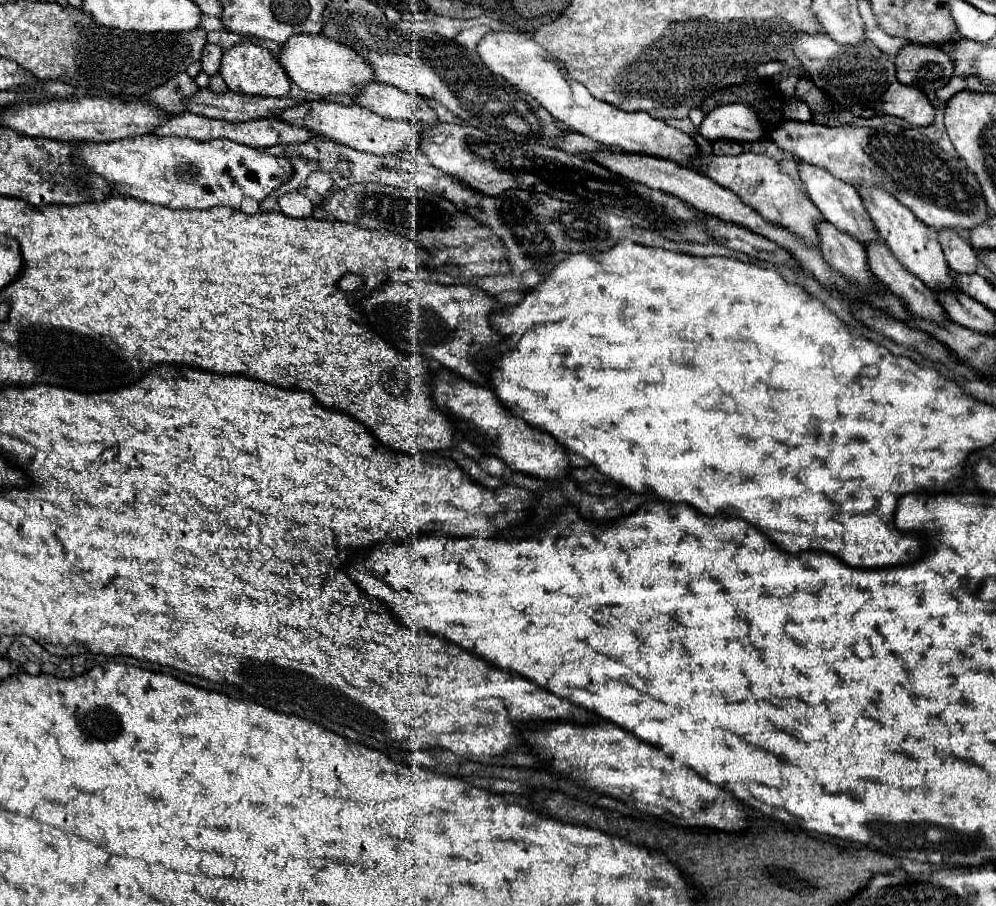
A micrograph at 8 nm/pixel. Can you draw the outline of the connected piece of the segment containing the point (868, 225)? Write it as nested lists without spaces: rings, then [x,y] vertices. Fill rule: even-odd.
[[[802,161],[798,165],[798,173],[800,173],[800,179],[802,179],[804,187],[806,187],[808,199],[820,209],[820,213],[826,217],[826,221],[830,221],[838,229],[850,233],[860,243],[870,243],[870,241],[878,239],[878,231],[874,229],[874,223],[868,217],[868,213],[866,213],[866,209],[862,205],[862,199],[858,197],[858,193],[856,193],[856,189],[852,185],[846,185],[844,181],[838,181],[828,169],[820,169],[818,165],[802,163]]]

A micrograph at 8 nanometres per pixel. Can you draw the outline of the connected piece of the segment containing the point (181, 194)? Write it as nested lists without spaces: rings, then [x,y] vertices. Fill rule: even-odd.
[[[142,135],[112,143],[78,143],[76,161],[94,173],[102,173],[122,197],[134,197],[170,209],[210,209],[216,205],[238,209],[244,197],[262,203],[292,177],[292,165],[286,157],[274,157],[228,139],[200,143],[180,137]]]

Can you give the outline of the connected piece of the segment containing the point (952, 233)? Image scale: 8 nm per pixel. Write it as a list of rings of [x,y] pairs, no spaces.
[[[942,229],[938,231],[938,241],[942,245],[942,251],[946,253],[948,265],[956,273],[976,273],[978,255],[974,253],[970,237],[966,233],[960,235],[960,231],[956,229]]]

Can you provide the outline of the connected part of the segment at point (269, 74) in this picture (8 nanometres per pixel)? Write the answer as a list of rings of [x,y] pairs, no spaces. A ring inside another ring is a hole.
[[[240,43],[224,51],[220,75],[226,81],[228,89],[234,93],[246,93],[246,95],[262,95],[262,97],[286,97],[290,93],[290,79],[278,59],[274,55],[254,43]]]

